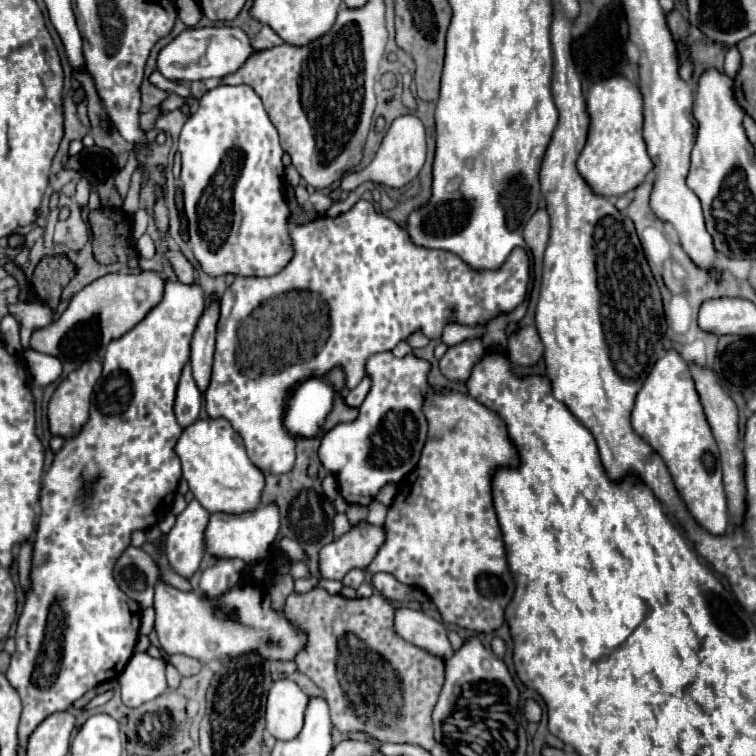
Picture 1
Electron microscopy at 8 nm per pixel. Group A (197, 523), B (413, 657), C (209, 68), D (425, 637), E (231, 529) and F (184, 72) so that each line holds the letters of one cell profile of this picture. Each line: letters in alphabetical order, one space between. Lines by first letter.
A
B
C F
D
E

